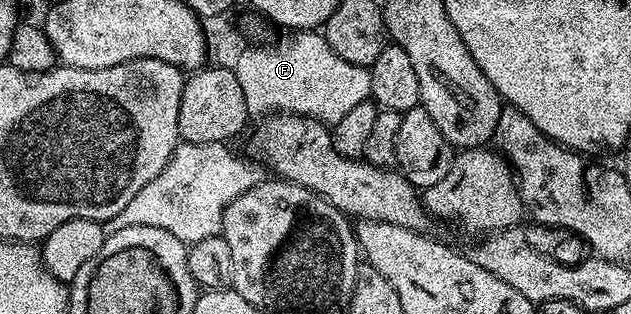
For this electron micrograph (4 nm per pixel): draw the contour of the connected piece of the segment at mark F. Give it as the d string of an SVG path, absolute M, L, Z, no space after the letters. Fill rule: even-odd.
M297 30L284 35L272 45L262 47L247 46L233 69L243 88L247 112L263 117L275 112L300 114L302 117L315 117L326 125L333 125L352 111L352 108L370 97L371 77L369 70L362 65L348 63L341 59L328 46L323 34L315 30Z

